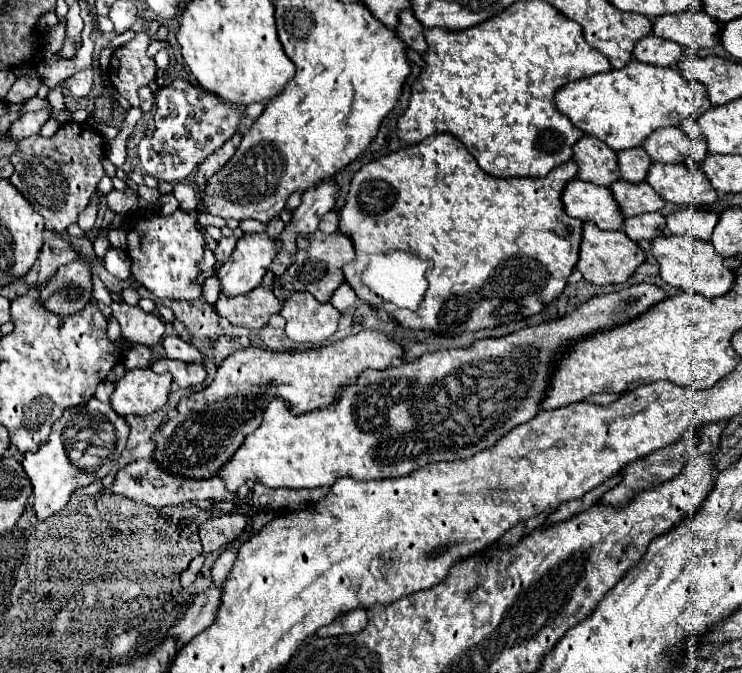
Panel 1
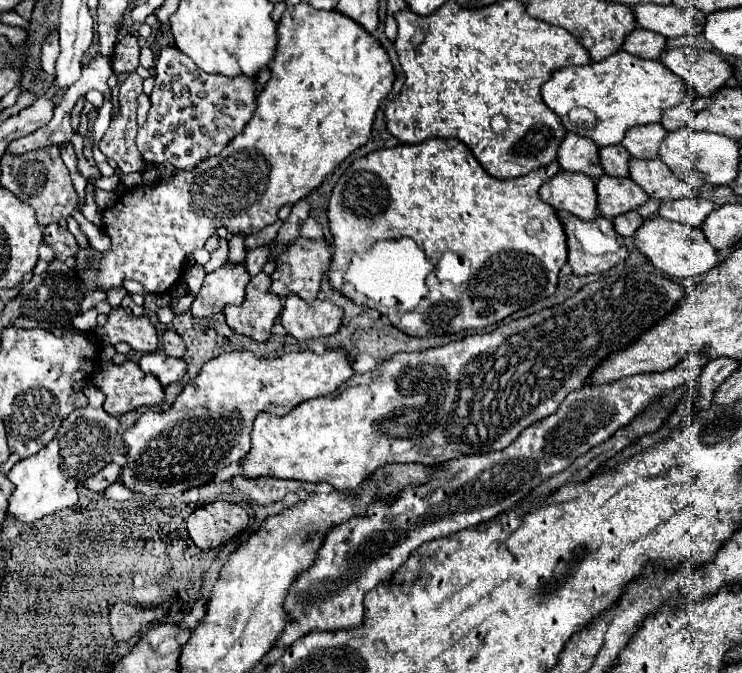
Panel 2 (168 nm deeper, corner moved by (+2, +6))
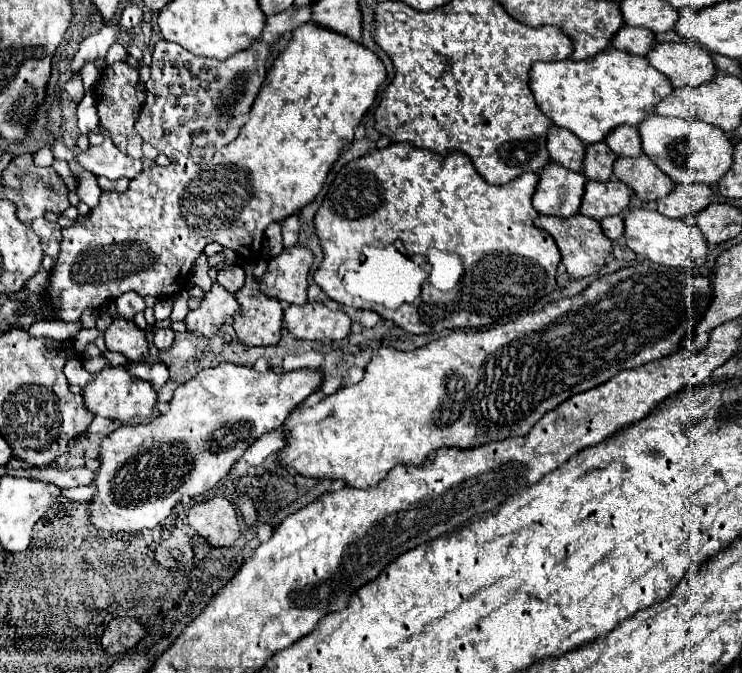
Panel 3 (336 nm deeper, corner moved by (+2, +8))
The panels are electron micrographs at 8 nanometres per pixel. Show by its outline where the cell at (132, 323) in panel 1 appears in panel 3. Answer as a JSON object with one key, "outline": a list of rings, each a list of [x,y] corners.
{"outline":[[[115,316],[111,326],[105,330],[105,344],[111,352],[121,352],[127,360],[145,360],[149,356],[147,334],[135,326],[135,322]]]}

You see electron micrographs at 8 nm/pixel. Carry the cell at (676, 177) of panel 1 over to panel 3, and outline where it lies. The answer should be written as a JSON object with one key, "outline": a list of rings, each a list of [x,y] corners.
{"outline":[[[645,154],[639,158],[617,158],[615,178],[625,182],[639,200],[651,202],[659,200],[675,188],[671,178],[667,178]]]}

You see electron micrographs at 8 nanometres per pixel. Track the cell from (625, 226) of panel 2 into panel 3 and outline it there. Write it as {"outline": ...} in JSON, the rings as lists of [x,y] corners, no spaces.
{"outline":[[[609,216],[605,220],[601,220],[601,226],[603,226],[603,232],[611,238],[611,240],[617,240],[623,236],[623,216]]]}

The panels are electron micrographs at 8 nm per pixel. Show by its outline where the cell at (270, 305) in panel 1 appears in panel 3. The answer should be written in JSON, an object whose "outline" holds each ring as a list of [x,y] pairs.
{"outline":[[[253,258],[243,268],[245,268],[247,278],[245,278],[243,288],[235,292],[235,298],[241,304],[241,308],[239,308],[239,312],[233,314],[233,328],[239,336],[239,340],[247,346],[275,346],[279,342],[281,330],[283,330],[283,306],[277,298],[267,298],[259,290],[259,282],[267,270],[267,260]]]}

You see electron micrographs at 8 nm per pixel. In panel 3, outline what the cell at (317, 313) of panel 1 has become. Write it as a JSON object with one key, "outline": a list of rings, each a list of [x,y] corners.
{"outline":[[[323,302],[289,306],[283,314],[285,328],[303,340],[341,340],[349,334],[351,318],[341,310],[331,310]]]}

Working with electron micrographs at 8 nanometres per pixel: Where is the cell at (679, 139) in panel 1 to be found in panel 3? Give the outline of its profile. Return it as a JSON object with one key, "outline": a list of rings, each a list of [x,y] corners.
{"outline":[[[619,126],[611,134],[607,134],[605,142],[617,156],[641,156],[643,154],[637,126]]]}

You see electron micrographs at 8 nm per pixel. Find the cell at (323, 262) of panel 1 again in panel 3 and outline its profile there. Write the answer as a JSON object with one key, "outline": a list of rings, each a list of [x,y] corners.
{"outline":[[[283,248],[279,256],[269,260],[269,268],[261,280],[261,292],[287,304],[307,304],[307,276],[313,260],[315,256],[309,248]]]}

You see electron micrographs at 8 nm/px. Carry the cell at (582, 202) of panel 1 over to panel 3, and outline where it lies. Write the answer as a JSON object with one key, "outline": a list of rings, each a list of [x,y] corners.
{"outline":[[[551,162],[539,176],[539,184],[533,194],[533,206],[539,214],[575,216],[579,214],[585,184],[587,178],[581,172],[573,172]]]}

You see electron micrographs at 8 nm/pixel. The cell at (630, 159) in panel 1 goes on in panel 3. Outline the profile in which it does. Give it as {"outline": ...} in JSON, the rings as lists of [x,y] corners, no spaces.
{"outline":[[[597,142],[597,144],[587,146],[587,154],[585,154],[585,162],[583,162],[585,176],[589,180],[609,182],[613,178],[615,160],[617,160],[615,152],[609,146],[605,146],[605,142]]]}

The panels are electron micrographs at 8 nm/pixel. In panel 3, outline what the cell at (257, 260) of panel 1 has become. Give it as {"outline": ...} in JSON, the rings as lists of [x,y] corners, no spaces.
{"outline":[[[215,280],[211,290],[201,300],[201,306],[187,314],[185,318],[187,330],[199,332],[203,336],[213,336],[223,326],[223,322],[229,316],[233,316],[237,310],[239,310],[239,304],[235,300],[235,294],[225,290]]]}

